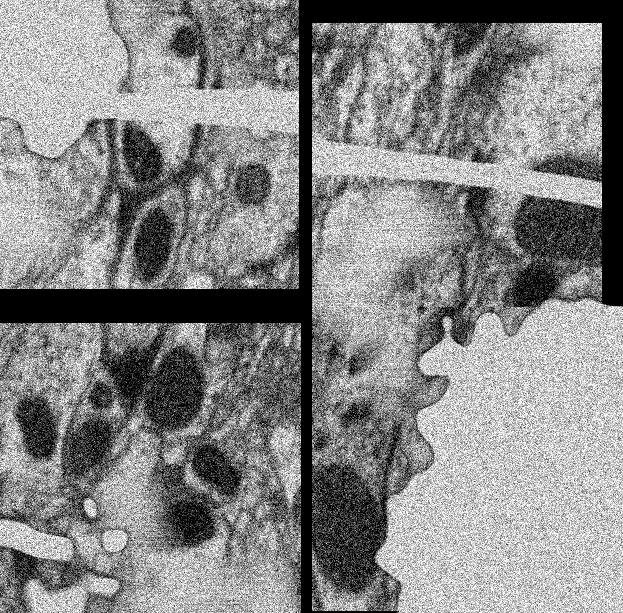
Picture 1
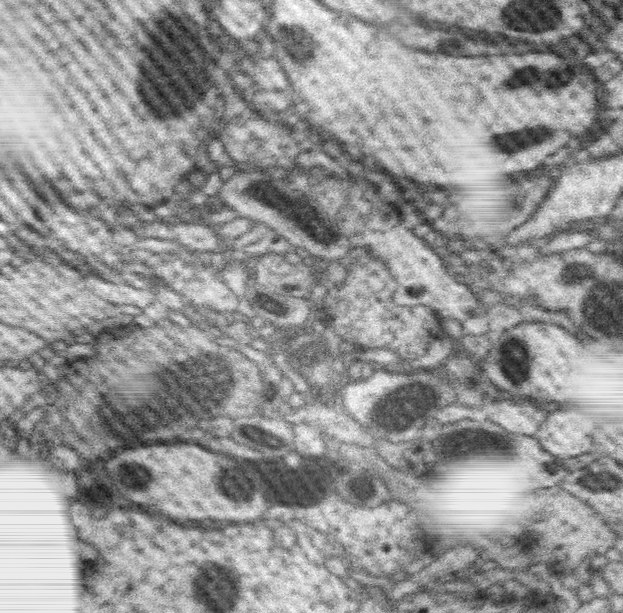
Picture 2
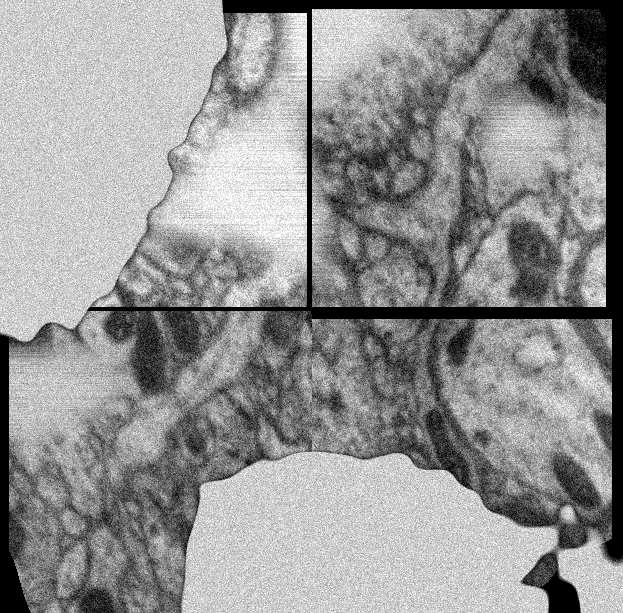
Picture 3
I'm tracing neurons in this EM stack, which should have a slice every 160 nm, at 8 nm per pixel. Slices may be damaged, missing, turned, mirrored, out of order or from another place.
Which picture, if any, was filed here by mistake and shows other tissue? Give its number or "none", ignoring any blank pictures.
none

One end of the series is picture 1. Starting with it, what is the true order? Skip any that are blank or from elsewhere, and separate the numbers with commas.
1, 2, 3

